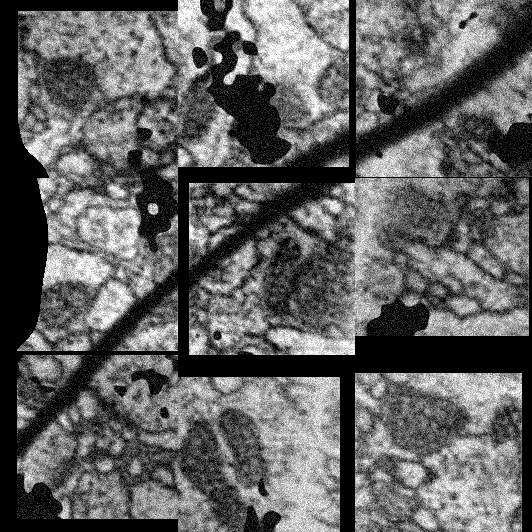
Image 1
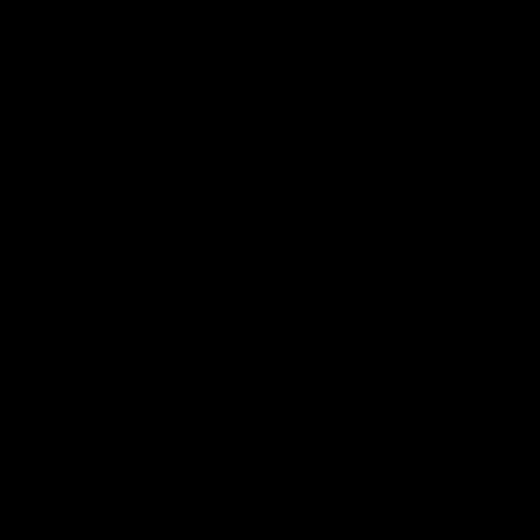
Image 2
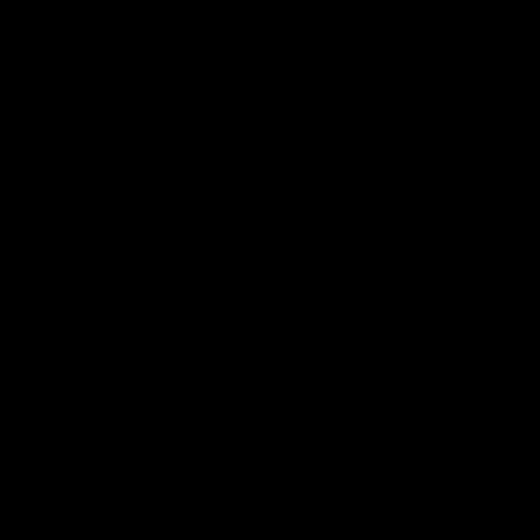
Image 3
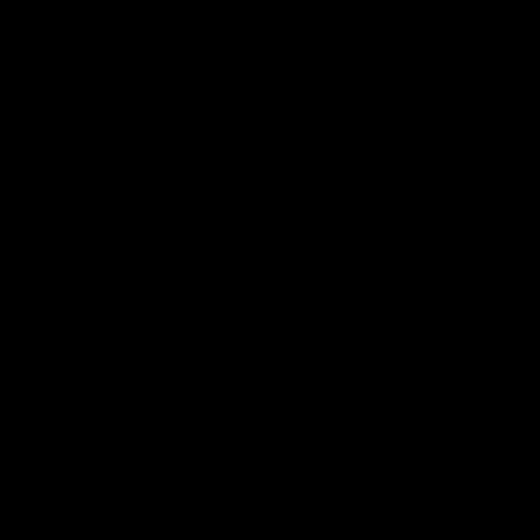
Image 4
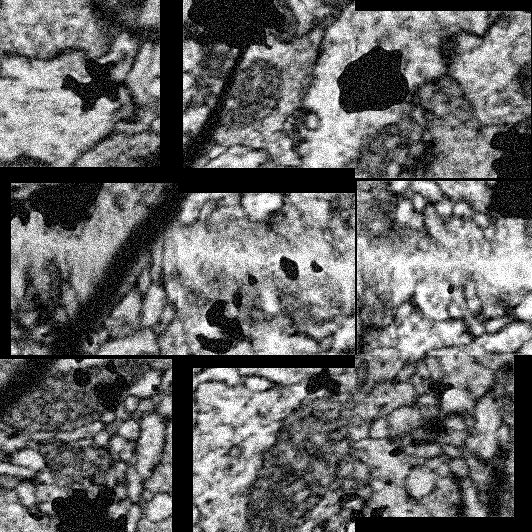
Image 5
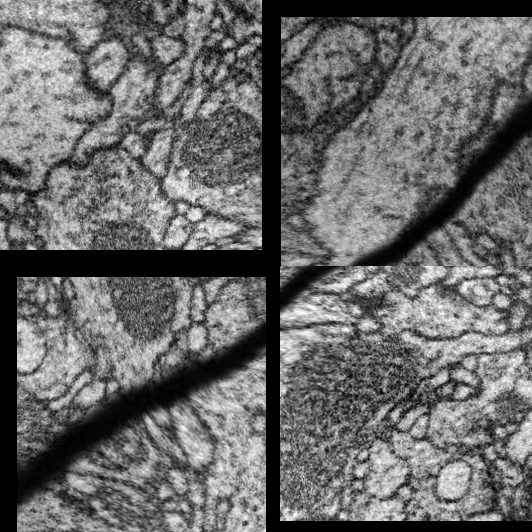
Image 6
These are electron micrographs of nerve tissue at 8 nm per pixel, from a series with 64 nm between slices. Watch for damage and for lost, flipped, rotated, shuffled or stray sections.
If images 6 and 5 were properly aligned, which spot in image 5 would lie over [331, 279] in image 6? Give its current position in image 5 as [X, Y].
[318, 329]

